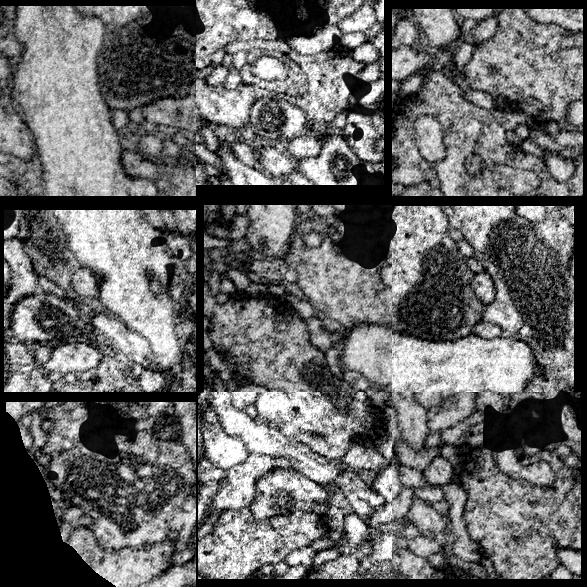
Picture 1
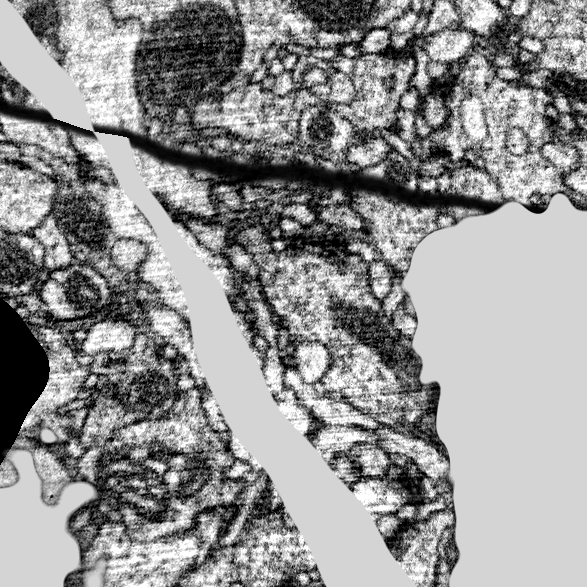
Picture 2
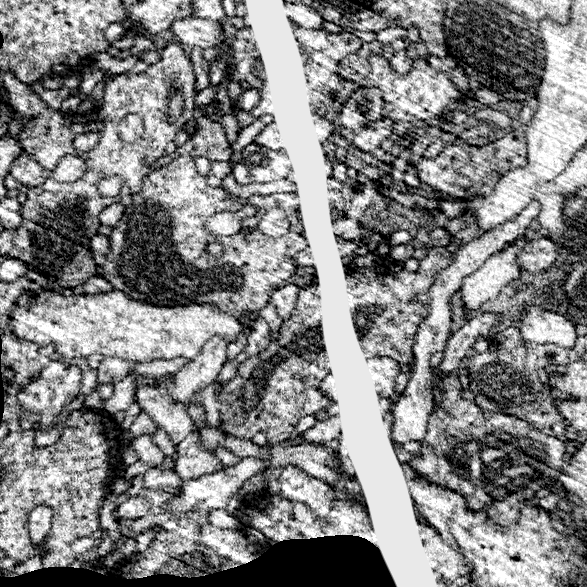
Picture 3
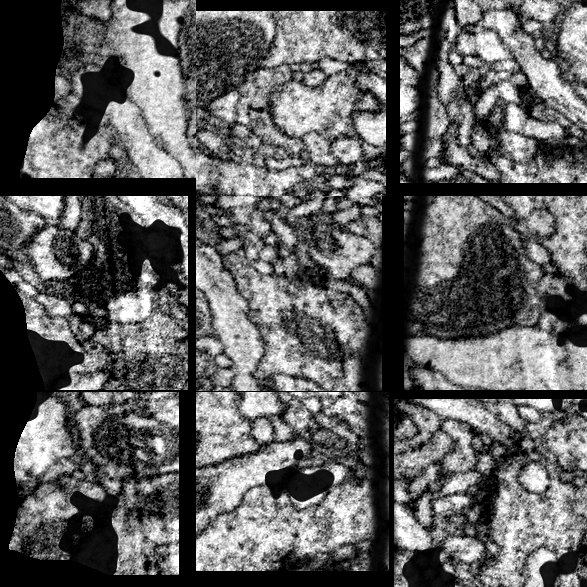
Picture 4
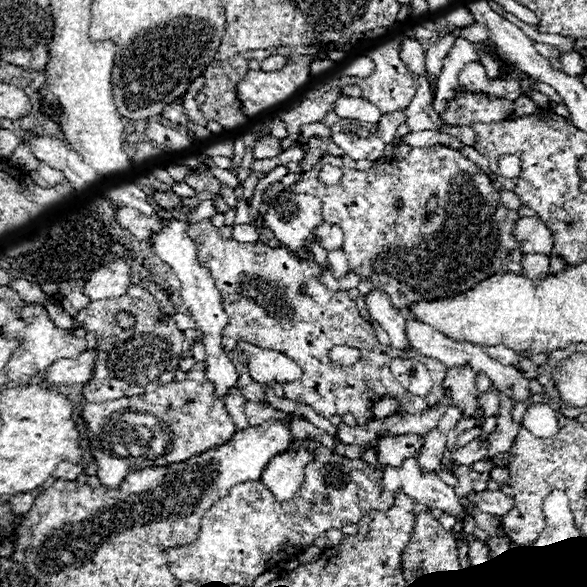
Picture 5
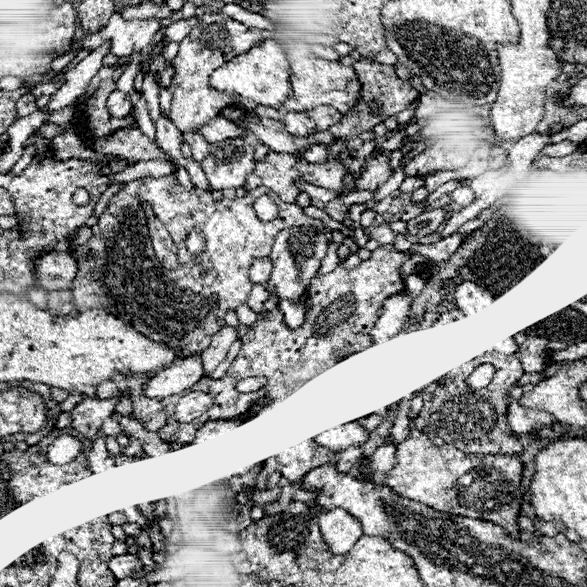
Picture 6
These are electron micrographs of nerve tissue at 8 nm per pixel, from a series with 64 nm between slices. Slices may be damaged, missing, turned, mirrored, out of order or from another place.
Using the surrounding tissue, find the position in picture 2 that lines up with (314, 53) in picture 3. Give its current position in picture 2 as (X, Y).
(372, 75)

